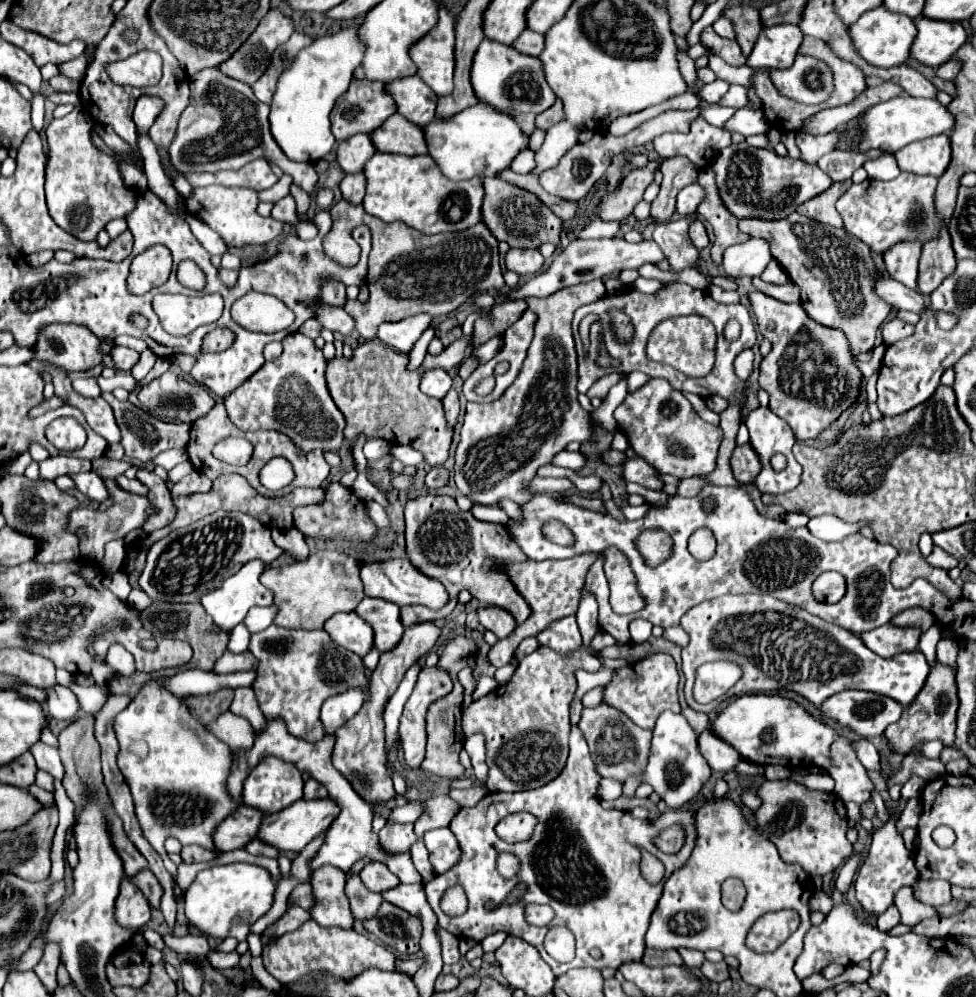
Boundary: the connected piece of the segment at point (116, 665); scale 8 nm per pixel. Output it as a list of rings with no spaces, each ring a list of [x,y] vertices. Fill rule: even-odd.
[[[113,645],[109,648],[106,662],[113,664],[113,669],[125,676],[135,671],[134,657],[121,645]]]

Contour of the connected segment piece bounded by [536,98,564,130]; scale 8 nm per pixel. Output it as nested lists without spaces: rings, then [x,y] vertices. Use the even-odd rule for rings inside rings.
[[[558,98],[558,100],[552,104],[552,108],[548,108],[546,112],[542,112],[540,116],[536,116],[536,126],[548,130],[550,126],[558,124],[562,118],[564,118],[564,112],[562,112],[562,100]]]

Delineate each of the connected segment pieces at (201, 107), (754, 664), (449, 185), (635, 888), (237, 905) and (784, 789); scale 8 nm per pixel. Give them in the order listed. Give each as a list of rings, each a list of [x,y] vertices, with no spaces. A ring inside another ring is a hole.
[[[204,68],[190,78],[190,90],[190,104],[182,112],[176,136],[170,144],[172,164],[180,172],[218,172],[224,168],[242,168],[244,164],[264,156],[266,160],[276,162],[282,172],[290,174],[298,188],[302,188],[310,196],[316,192],[318,174],[314,166],[292,162],[288,160],[288,156],[284,156],[270,134],[270,106],[260,104],[248,84],[226,76],[218,68]]]
[[[720,596],[688,610],[680,624],[690,636],[688,646],[682,648],[682,670],[686,674],[684,694],[690,708],[702,712],[712,712],[718,706],[702,706],[692,696],[696,668],[708,660],[730,660],[742,666],[744,676],[734,688],[730,688],[728,698],[748,692],[794,690],[814,704],[822,704],[840,690],[868,690],[890,696],[908,706],[924,686],[930,672],[920,650],[880,658],[866,648],[858,634],[772,596]]]
[[[374,154],[364,168],[368,188],[364,196],[364,208],[368,214],[384,222],[406,222],[408,226],[424,234],[460,232],[480,222],[482,206],[482,180],[470,178],[462,182],[448,180],[432,156],[404,156],[404,154]]]
[[[572,726],[572,730],[570,730],[570,754],[568,754],[568,762],[566,762],[566,766],[564,766],[564,770],[560,772],[560,776],[556,776],[556,780],[552,780],[552,782],[548,782],[548,784],[544,784],[544,786],[540,786],[540,788],[534,788],[534,790],[524,790],[524,792],[514,792],[514,794],[488,794],[488,796],[484,796],[474,808],[462,808],[454,818],[452,818],[452,822],[450,822],[450,830],[454,832],[454,836],[458,838],[458,842],[460,842],[460,848],[462,848],[462,858],[460,858],[460,862],[450,870],[450,872],[444,872],[444,874],[438,874],[430,884],[426,884],[424,888],[426,888],[426,896],[428,896],[428,902],[430,902],[430,906],[432,906],[432,910],[436,912],[436,916],[438,916],[438,924],[444,928],[444,930],[448,930],[448,932],[452,932],[454,936],[458,936],[458,938],[474,938],[474,940],[482,940],[482,938],[486,938],[488,934],[494,934],[494,932],[498,932],[498,930],[504,930],[504,932],[508,932],[508,934],[516,934],[518,938],[522,938],[522,940],[526,940],[528,944],[532,944],[538,952],[540,952],[540,956],[544,958],[544,962],[548,962],[548,966],[552,968],[552,972],[554,972],[554,976],[562,976],[564,972],[568,972],[570,968],[580,968],[580,966],[592,966],[592,968],[598,968],[598,970],[602,970],[602,968],[606,968],[606,966],[610,966],[610,968],[618,968],[620,964],[624,964],[624,962],[634,962],[634,960],[642,960],[642,954],[644,954],[644,948],[646,948],[646,944],[644,944],[644,934],[646,934],[646,930],[648,930],[648,924],[650,924],[650,916],[652,916],[652,912],[654,912],[654,908],[656,908],[656,904],[658,904],[658,900],[660,900],[660,896],[662,896],[662,888],[664,888],[664,880],[668,880],[670,878],[670,874],[674,872],[674,870],[678,870],[686,860],[688,860],[688,856],[690,856],[690,852],[692,852],[692,848],[694,848],[694,844],[696,844],[696,824],[694,824],[694,810],[668,810],[668,812],[664,812],[664,814],[660,814],[660,818],[658,820],[654,820],[654,822],[650,822],[650,820],[636,820],[636,818],[632,818],[632,814],[630,812],[622,812],[622,810],[616,810],[616,808],[602,808],[600,806],[600,794],[598,794],[598,788],[600,788],[600,780],[602,780],[602,776],[596,772],[596,764],[594,764],[594,760],[592,760],[592,756],[590,756],[590,752],[588,752],[588,744],[586,744],[586,740],[584,740],[584,736],[582,736],[582,732],[580,732],[580,728],[578,726]],[[516,812],[530,812],[532,816],[536,816],[538,818],[538,824],[536,824],[536,828],[534,828],[534,834],[532,834],[532,838],[530,840],[526,840],[526,842],[520,842],[520,844],[508,844],[508,842],[504,842],[504,840],[500,840],[498,836],[496,836],[496,832],[494,832],[494,826],[502,820],[502,818],[506,818],[508,814],[516,814]],[[672,824],[682,824],[684,828],[688,828],[686,830],[686,844],[684,844],[684,848],[678,852],[678,854],[662,854],[662,852],[658,852],[658,848],[652,844],[652,840],[654,840],[654,836],[658,836],[658,832],[662,832],[664,828],[668,828],[668,826],[672,826]],[[642,850],[648,850],[648,852],[654,852],[654,856],[666,866],[666,876],[664,876],[664,880],[660,882],[660,884],[648,884],[644,878],[642,878],[642,874],[640,874],[640,858],[642,858]],[[502,852],[510,852],[510,854],[514,854],[518,860],[520,860],[520,870],[518,870],[518,874],[514,876],[514,878],[510,878],[510,880],[506,880],[506,878],[502,878],[500,874],[498,874],[498,870],[496,870],[496,858],[502,854]],[[518,882],[526,882],[526,886],[528,886],[528,890],[526,890],[526,896],[524,896],[524,900],[522,902],[518,902],[518,904],[514,904],[514,906],[506,906],[504,904],[504,900],[506,900],[506,896],[510,894],[510,890],[518,884]],[[452,886],[462,886],[464,888],[464,892],[466,892],[466,898],[468,898],[468,912],[464,912],[462,916],[448,916],[448,914],[444,914],[442,912],[442,908],[440,908],[440,900],[442,900],[442,896],[444,896],[444,892],[448,890],[448,888],[452,888]],[[486,904],[494,904],[494,908],[492,910],[488,910],[486,908]],[[528,904],[548,904],[554,912],[556,912],[556,916],[554,916],[554,920],[552,920],[552,924],[550,926],[544,926],[544,928],[538,928],[538,926],[530,926],[528,922],[526,922],[526,918],[524,918],[524,908],[528,906]],[[554,926],[566,926],[574,936],[576,936],[576,958],[572,960],[572,962],[568,962],[568,964],[560,964],[560,962],[556,962],[554,958],[550,958],[546,952],[544,952],[544,946],[542,946],[542,942],[544,942],[544,936],[546,936],[546,932],[550,930],[550,928],[554,928]],[[592,948],[600,948],[600,952],[602,952],[602,958],[600,960],[594,960],[594,958],[590,958],[590,950]]]
[[[234,862],[202,870],[184,892],[186,916],[192,926],[214,938],[234,936],[246,940],[250,926],[272,908],[272,892],[276,882],[270,872],[256,864]]]
[[[778,780],[758,786],[762,806],[756,810],[758,830],[768,836],[786,864],[798,862],[810,876],[834,872],[852,856],[852,844],[846,838],[846,806],[832,792],[816,792],[794,780]]]

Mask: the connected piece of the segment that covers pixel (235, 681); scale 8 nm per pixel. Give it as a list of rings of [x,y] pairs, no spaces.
[[[200,668],[184,670],[174,674],[172,678],[166,678],[166,688],[174,694],[212,694],[220,688],[240,688],[240,686],[250,686],[254,682],[254,672],[232,672],[232,674],[216,674],[216,672],[206,672]]]

